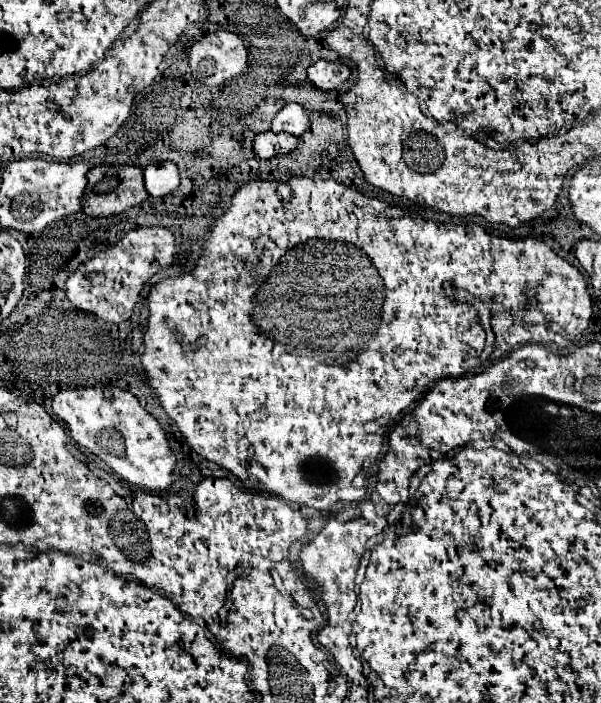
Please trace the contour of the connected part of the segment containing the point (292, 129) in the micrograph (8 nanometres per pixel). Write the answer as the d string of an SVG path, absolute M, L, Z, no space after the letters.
M288 103L276 113L276 117L270 125L270 131L272 133L282 133L284 131L284 133L290 133L294 137L300 137L300 133L306 131L308 125L310 123L308 123L306 109L298 103Z

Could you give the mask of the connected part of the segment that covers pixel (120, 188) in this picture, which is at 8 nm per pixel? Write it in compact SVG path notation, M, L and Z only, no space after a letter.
M98 165L86 173L86 179L88 179L88 185L86 185L86 191L84 191L80 203L82 203L82 213L86 213L88 217L116 215L134 205L140 205L148 197L146 189L144 189L144 179L142 179L140 167Z

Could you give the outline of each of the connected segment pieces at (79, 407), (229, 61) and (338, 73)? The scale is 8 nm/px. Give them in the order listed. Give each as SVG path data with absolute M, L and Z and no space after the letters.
M84 387L58 391L52 399L52 411L62 419L72 439L98 455L120 477L148 491L162 491L172 485L176 457L158 421L138 403L138 399L118 387Z
M230 31L208 33L190 47L192 75L209 87L220 87L246 68L248 51Z
M316 61L314 65L308 67L308 81L322 89L322 91L330 91L336 89L338 85L342 85L348 77L350 77L350 69L342 63L332 63L332 61Z

